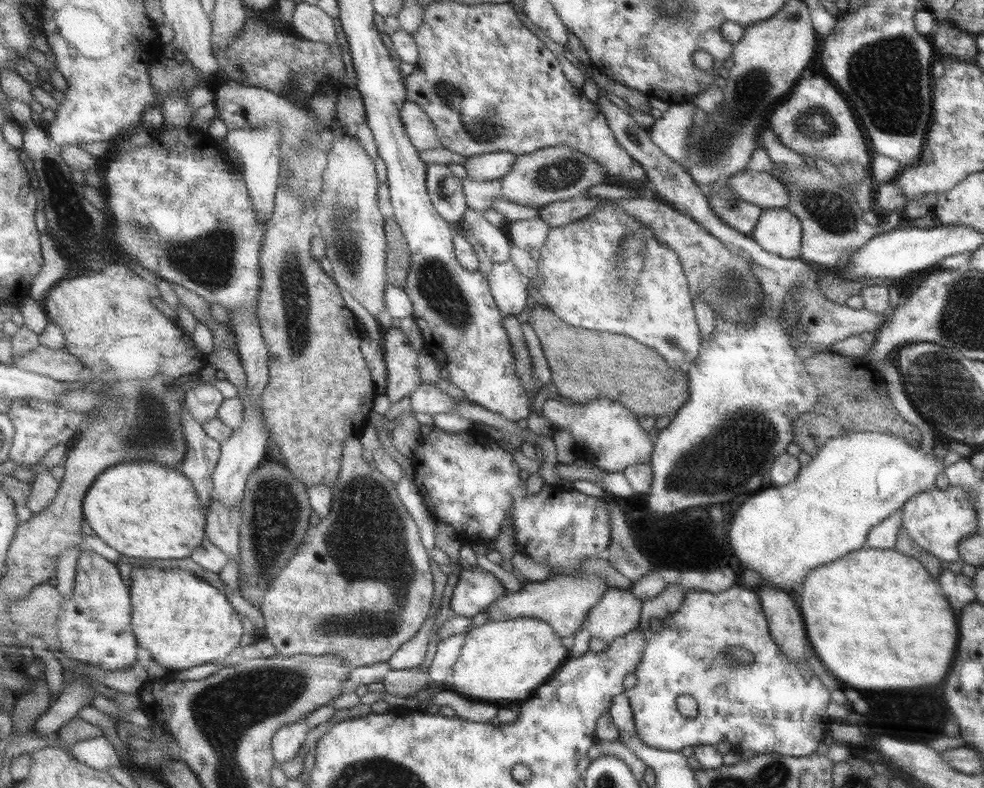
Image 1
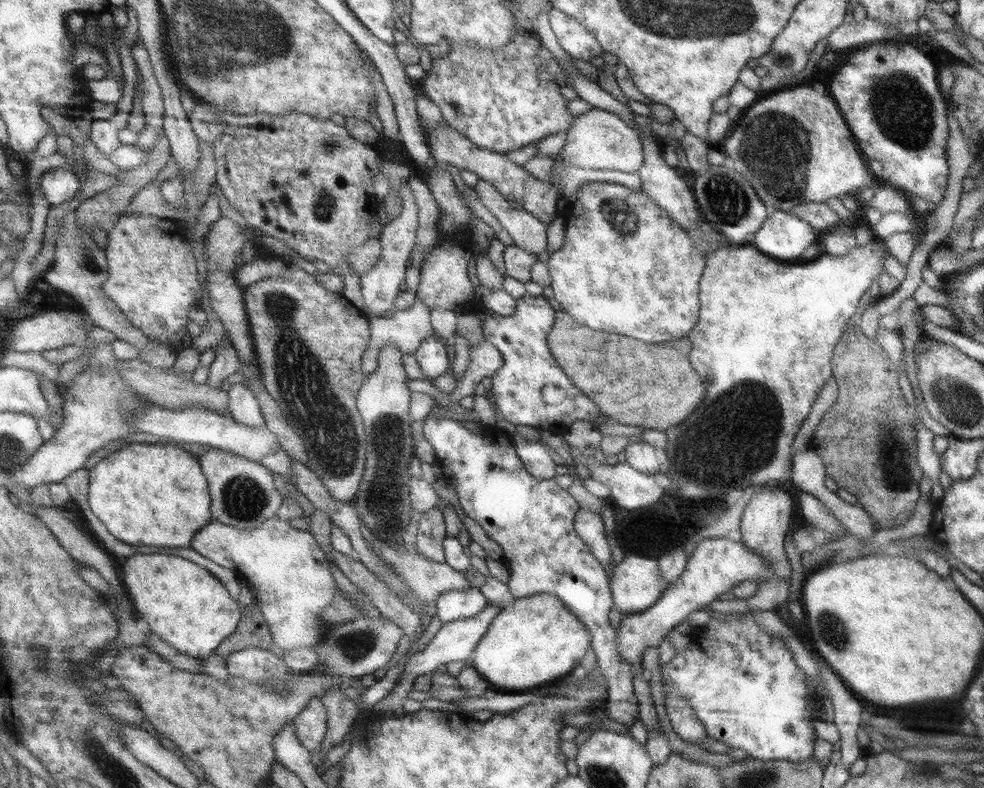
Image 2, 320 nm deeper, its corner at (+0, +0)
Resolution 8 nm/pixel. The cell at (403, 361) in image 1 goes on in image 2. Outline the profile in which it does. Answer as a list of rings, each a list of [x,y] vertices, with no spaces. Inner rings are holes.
[[[440,334],[426,339],[416,354],[424,375],[430,379],[446,374],[446,370],[450,370],[450,366],[452,366],[448,346],[444,344],[442,337],[438,338],[438,336]]]

